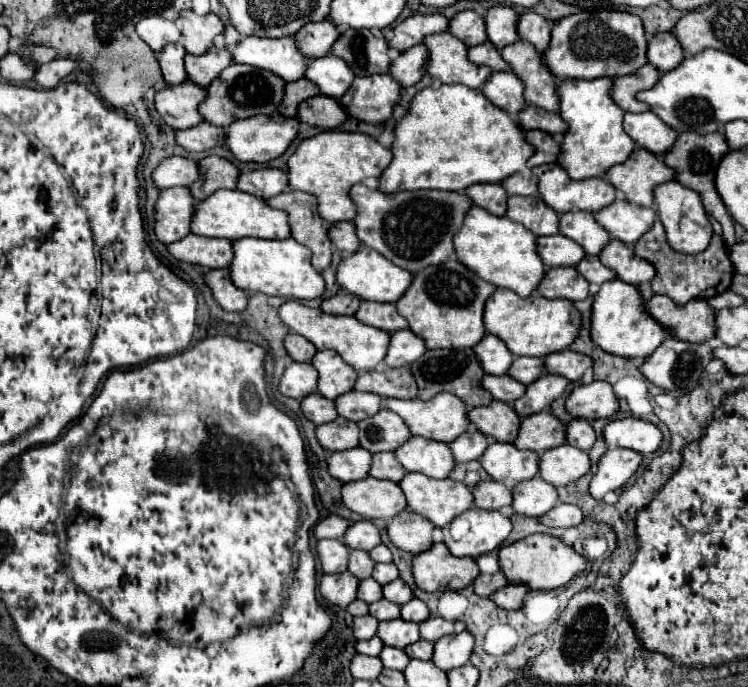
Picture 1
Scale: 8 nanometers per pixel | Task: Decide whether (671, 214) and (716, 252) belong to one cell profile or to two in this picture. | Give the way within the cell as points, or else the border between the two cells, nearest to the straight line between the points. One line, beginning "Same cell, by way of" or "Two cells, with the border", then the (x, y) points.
Two cells, with the border (657, 219), (659, 219), (664, 227), (666, 242), (669, 242), (672, 250), (678, 251), (680, 254), (702, 253), (709, 246), (710, 240), (715, 234)

